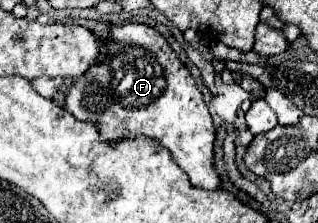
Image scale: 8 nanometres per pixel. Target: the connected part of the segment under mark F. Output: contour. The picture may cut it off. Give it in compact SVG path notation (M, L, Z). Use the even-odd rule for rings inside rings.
M128 22L124 26L110 26L110 36L100 44L100 58L96 60L96 64L92 64L84 72L84 76L74 78L72 84L66 88L66 110L78 120L96 124L100 130L100 138L104 138L106 142L112 142L124 136L148 136L160 142L170 152L172 160L186 170L190 182L198 188L216 190L220 184L220 178L212 168L214 124L202 100L202 94L190 70L180 62L178 54L170 48L166 38L148 24ZM100 98L112 98L114 108L104 108Z

